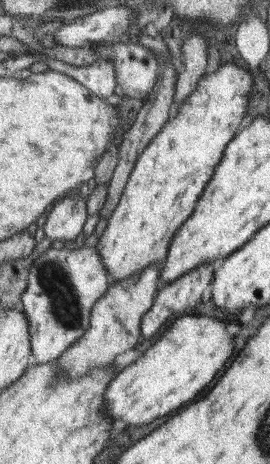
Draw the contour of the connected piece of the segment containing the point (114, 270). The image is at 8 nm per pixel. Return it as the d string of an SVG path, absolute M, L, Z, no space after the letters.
M234 63L222 64L210 75L203 74L196 90L175 108L160 133L144 148L130 173L118 206L107 219L107 226L98 239L98 253L110 281L118 282L146 270L153 262L161 264L165 261L172 237L193 213L200 195L216 172L215 166L220 162L226 146L235 138L246 114L248 98L252 94L250 88L252 75Z

